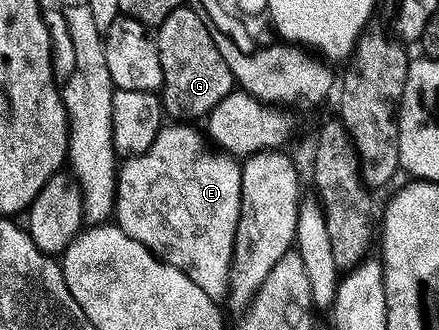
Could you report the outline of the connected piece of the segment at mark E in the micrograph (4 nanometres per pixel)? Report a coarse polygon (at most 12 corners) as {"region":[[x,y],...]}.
{"region":[[163,127],[119,167],[117,226],[223,301],[243,169]]}

